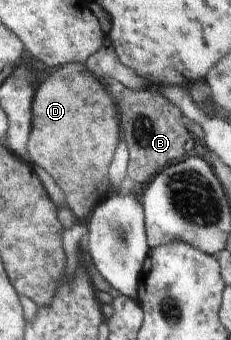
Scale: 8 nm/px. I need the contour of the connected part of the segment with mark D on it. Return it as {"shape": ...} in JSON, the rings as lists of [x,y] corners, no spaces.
{"shape":[[[66,64],[44,76],[33,105],[33,128],[27,145],[33,165],[44,167],[64,194],[68,209],[82,222],[96,204],[106,200],[107,167],[119,142],[113,99],[86,71],[84,64]]]}

